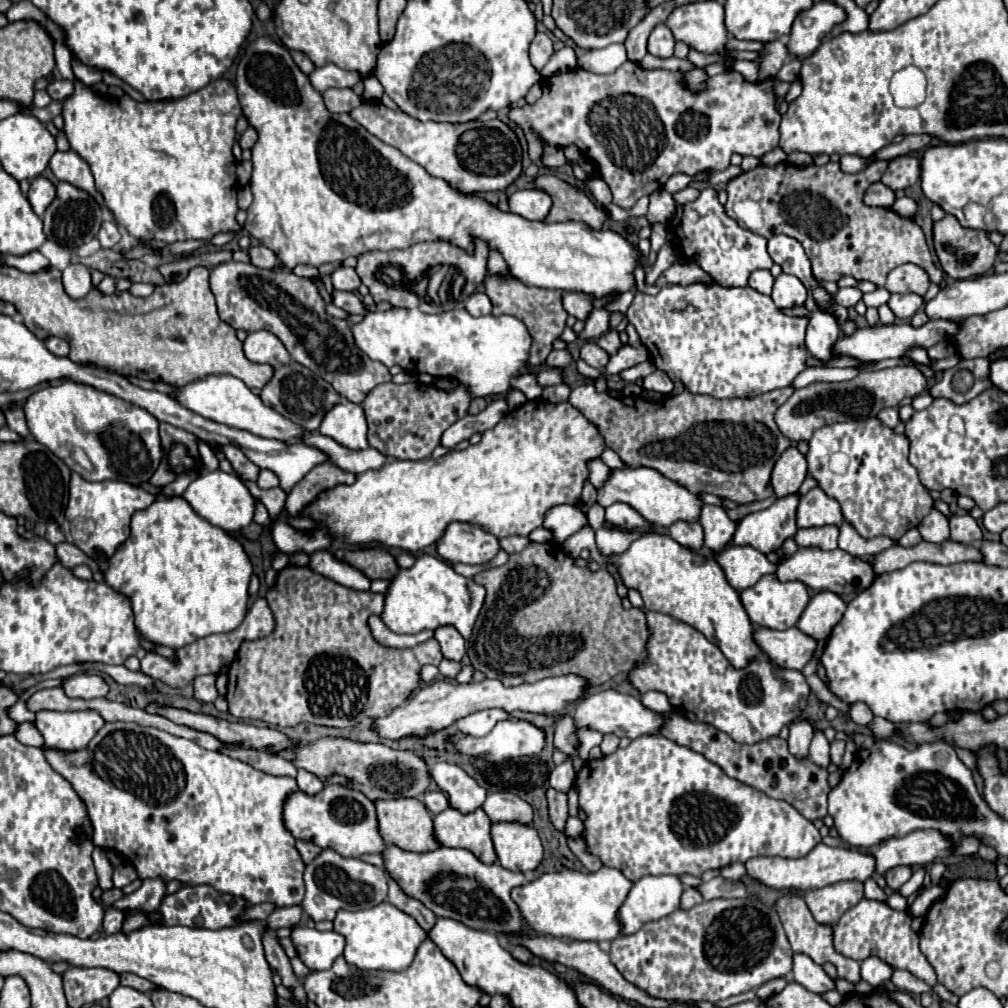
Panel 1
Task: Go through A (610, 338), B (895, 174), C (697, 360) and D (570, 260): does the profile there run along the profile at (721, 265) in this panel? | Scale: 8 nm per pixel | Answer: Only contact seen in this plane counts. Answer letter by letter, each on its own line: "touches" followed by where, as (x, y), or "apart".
A: apart
B: apart
C: touches (727, 285)
D: apart

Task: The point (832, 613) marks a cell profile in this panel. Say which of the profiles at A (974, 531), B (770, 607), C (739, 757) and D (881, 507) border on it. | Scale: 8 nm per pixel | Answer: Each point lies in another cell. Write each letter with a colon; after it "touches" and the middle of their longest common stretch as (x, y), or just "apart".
A: apart
B: touches (804, 610)
C: apart
D: apart

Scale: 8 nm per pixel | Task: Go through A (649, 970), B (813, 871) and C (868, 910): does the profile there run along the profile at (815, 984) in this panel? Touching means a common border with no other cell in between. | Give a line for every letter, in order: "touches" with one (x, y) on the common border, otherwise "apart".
A: touches (792, 965)
B: apart
C: apart

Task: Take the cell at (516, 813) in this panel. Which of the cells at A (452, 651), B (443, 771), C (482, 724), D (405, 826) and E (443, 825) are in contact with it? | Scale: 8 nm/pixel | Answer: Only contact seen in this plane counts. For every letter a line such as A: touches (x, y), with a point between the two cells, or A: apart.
A: apart
B: touches (485, 798)
C: apart
D: apart
E: touches (486, 815)

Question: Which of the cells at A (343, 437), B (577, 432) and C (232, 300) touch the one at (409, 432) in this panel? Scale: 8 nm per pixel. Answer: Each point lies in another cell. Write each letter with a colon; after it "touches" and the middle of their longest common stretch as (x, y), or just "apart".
A: touches (366, 424)
B: touches (409, 459)
C: touches (372, 389)

